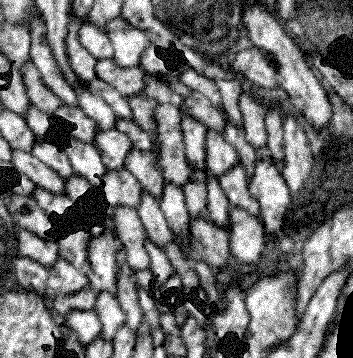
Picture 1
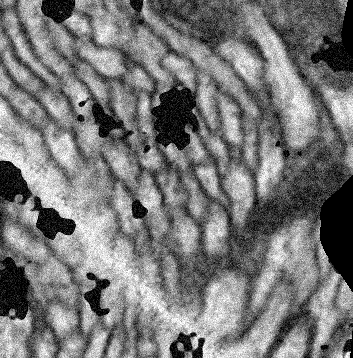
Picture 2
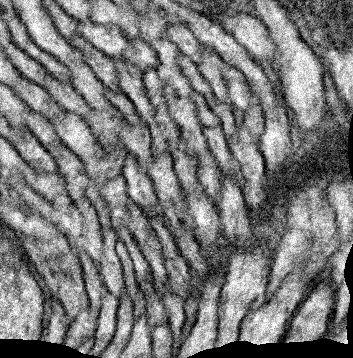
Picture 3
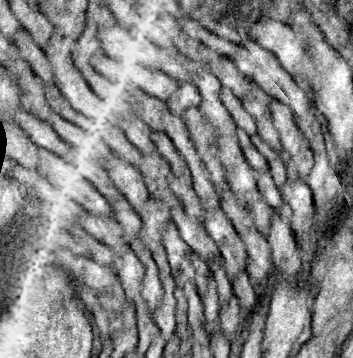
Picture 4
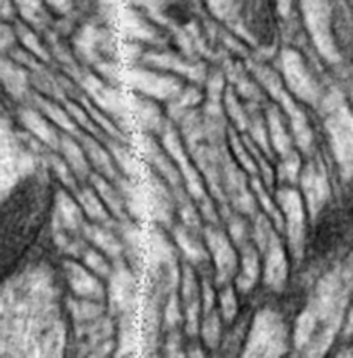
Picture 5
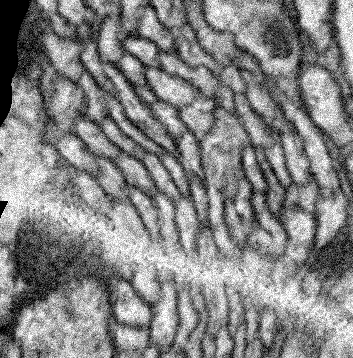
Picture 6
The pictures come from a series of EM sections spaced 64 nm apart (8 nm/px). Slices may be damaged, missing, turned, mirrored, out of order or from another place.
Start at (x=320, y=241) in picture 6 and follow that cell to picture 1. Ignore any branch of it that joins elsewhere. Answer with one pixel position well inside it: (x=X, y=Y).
(x=298, y=154)

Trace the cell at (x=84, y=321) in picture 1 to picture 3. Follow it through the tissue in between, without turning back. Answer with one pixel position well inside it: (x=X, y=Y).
(x=74, y=296)

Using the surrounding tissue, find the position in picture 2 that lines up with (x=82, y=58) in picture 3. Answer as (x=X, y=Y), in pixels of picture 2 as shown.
(x=83, y=80)

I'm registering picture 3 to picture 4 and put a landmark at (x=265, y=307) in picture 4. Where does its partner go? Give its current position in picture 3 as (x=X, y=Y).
(x=219, y=278)

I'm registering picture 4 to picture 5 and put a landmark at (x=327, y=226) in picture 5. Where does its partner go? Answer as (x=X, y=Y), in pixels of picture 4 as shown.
(x=337, y=220)

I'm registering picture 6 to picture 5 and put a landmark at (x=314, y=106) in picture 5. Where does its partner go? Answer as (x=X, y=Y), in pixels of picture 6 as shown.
(x=332, y=133)

